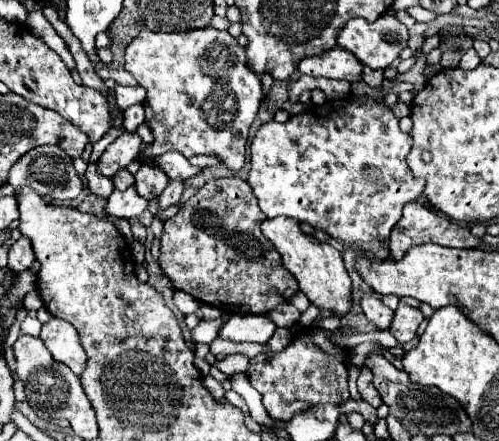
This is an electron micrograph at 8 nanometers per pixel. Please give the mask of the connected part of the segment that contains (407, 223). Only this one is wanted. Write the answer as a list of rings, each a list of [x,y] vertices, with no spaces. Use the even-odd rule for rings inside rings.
[[[410,201],[408,205],[404,205],[402,219],[394,225],[394,229],[390,233],[390,259],[400,259],[412,245],[426,245],[426,243],[436,243],[436,245],[454,247],[454,249],[474,249],[474,247],[482,245],[482,241],[476,239],[468,227],[454,223],[452,219],[440,215],[438,211],[434,211],[428,205]]]

